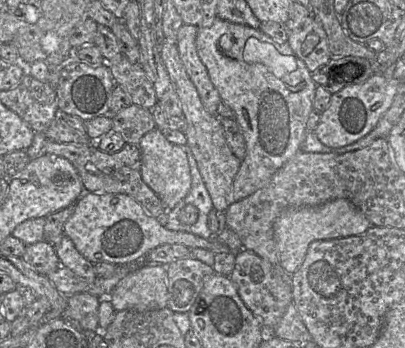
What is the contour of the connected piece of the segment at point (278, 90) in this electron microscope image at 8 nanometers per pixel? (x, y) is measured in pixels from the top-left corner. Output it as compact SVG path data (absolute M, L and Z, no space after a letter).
M216 17L212 23L198 27L196 48L221 100L234 111L246 144L246 155L233 181L234 203L265 186L278 169L301 151L317 85L287 42L278 43L247 25Z

